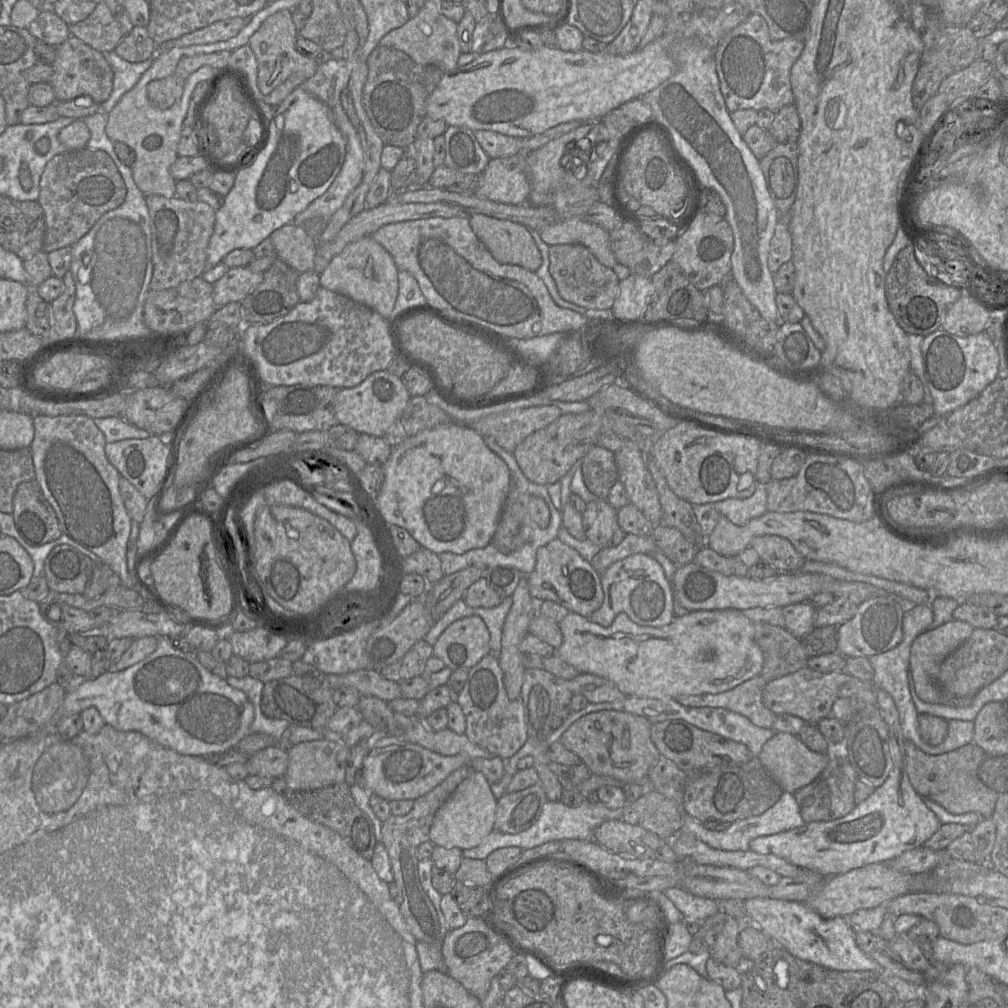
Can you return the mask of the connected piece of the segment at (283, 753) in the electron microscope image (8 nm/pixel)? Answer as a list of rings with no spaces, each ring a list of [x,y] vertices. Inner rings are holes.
[[[275,744],[250,756],[245,765],[249,775],[277,778],[288,769],[288,751]]]

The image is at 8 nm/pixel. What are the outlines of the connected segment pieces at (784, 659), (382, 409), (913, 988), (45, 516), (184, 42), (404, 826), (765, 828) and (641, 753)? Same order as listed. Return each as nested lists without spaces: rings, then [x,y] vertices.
[[[757,624],[755,642],[763,653],[760,676],[767,682],[792,674],[807,666],[809,659],[800,639],[784,627]]]
[[[385,369],[373,372],[357,386],[340,389],[335,397],[334,412],[339,423],[359,434],[383,437],[402,414],[410,398],[403,379]]]
[[[755,897],[744,902],[750,923],[758,926],[777,945],[783,946],[796,957],[834,970],[878,972],[884,982],[896,991],[896,1000],[906,1003],[921,999],[919,985],[888,972],[859,948],[855,932],[847,918],[842,916],[824,918],[806,903],[797,901]]]
[[[35,480],[18,485],[11,515],[18,532],[32,545],[46,544],[63,534],[54,509]]]
[[[241,17],[216,21],[207,27],[190,32],[177,39],[168,40],[162,44],[156,45],[156,53],[168,51],[175,47],[187,47],[226,41],[235,37],[248,21],[249,18]]]
[[[469,766],[456,769],[430,792],[415,799],[413,808],[408,814],[402,816],[392,814],[382,822],[382,844],[391,862],[394,882],[401,890],[403,896],[400,911],[409,931],[416,941],[427,944],[443,941],[436,909],[424,891],[419,878],[417,849],[421,843],[430,841],[430,828],[436,812],[455,791],[457,786],[471,775],[472,771],[472,768]]]
[[[784,791],[780,799],[764,813],[758,816],[736,820],[725,831],[718,832],[707,829],[699,820],[684,814],[684,828],[686,830],[693,833],[708,846],[724,851],[747,851],[750,849],[751,841],[757,837],[781,833],[801,827],[804,824],[805,822],[801,817],[800,808],[794,794],[787,791]]]
[[[600,710],[573,722],[560,742],[576,754],[593,774],[608,776],[621,784],[644,783],[660,753],[650,737],[651,723],[644,717],[616,710]]]

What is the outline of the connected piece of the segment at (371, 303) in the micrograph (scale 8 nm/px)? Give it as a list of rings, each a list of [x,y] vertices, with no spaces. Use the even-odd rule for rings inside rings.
[[[365,236],[348,244],[333,257],[326,269],[319,274],[319,279],[322,288],[373,309],[388,322],[398,295],[398,272],[399,269],[388,251],[372,236]]]

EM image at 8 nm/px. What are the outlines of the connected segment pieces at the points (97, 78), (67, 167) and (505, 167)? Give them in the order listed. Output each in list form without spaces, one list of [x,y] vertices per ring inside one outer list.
[[[75,36],[56,47],[53,63],[53,74],[49,83],[53,87],[57,101],[69,101],[78,97],[89,96],[98,104],[106,101],[113,87],[113,70],[105,54],[93,49]]]
[[[86,147],[58,154],[50,159],[39,186],[37,201],[45,215],[43,251],[47,253],[73,246],[89,232],[103,214],[119,207],[127,193],[123,178],[109,154]]]
[[[525,154],[490,159],[481,174],[480,186],[473,192],[481,199],[520,205],[528,201],[530,182]]]

